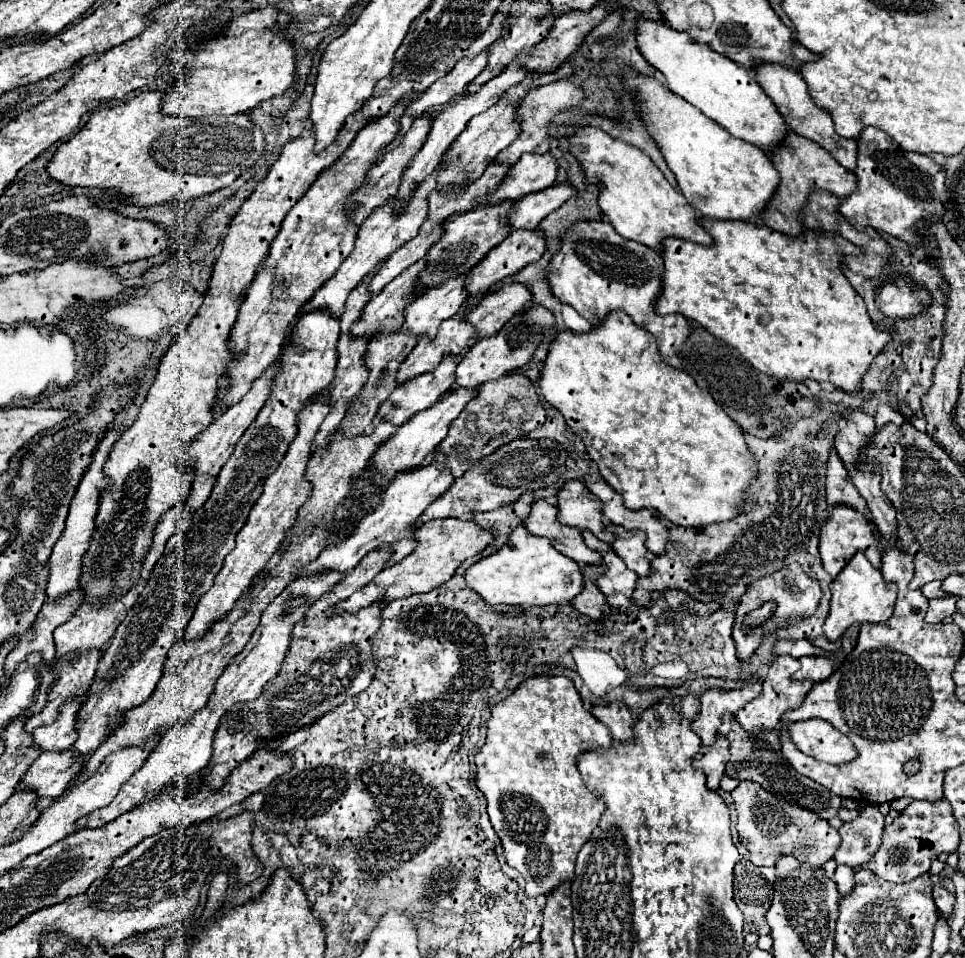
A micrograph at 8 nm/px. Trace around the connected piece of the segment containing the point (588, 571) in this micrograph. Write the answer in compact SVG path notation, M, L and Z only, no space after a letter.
M585 565L581 571L585 577L585 585L583 585L581 593L575 597L575 601L571 601L571 605L579 613L583 613L595 621L603 619L609 613L609 609L605 607L605 595L597 589L597 577L603 573L601 565Z

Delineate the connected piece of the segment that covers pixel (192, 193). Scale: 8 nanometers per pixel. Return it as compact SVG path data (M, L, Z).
M143 91L137 97L111 107L93 111L87 125L73 135L67 143L61 143L59 149L47 163L47 173L53 181L71 185L71 187L99 187L111 191L119 199L137 207L151 207L173 197L195 199L207 193L213 193L221 187L231 185L245 169L261 157L265 139L263 133L251 123L247 115L229 115L229 117L203 117L203 119L179 119L167 117L161 113L161 91Z

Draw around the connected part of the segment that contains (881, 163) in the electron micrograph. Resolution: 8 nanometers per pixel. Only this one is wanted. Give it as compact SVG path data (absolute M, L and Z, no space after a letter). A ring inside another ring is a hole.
M873 127L861 131L861 137L857 137L857 149L857 189L841 199L837 207L839 213L857 229L873 227L909 245L923 243L915 225L929 215L943 215L947 207L943 167L921 153L899 149L881 129Z

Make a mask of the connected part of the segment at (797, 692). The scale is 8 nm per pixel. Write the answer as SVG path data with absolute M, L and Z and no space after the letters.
M779 655L777 659L775 659L775 663L769 667L769 673L767 673L767 677L765 677L765 681L763 681L763 693L755 699L755 701L751 701L749 705L745 705L743 709L739 709L737 711L737 721L741 723L741 727L745 729L745 731L753 731L753 729L757 729L757 727L761 727L761 729L773 729L777 723L779 723L779 719L781 719L781 715L787 711L787 709L797 709L801 703L803 703L803 699L807 697L807 693L811 691L811 687L813 687L813 681L809 681L809 679L801 679L801 681L795 681L793 679L793 673L799 669L799 659L793 659L791 655Z

